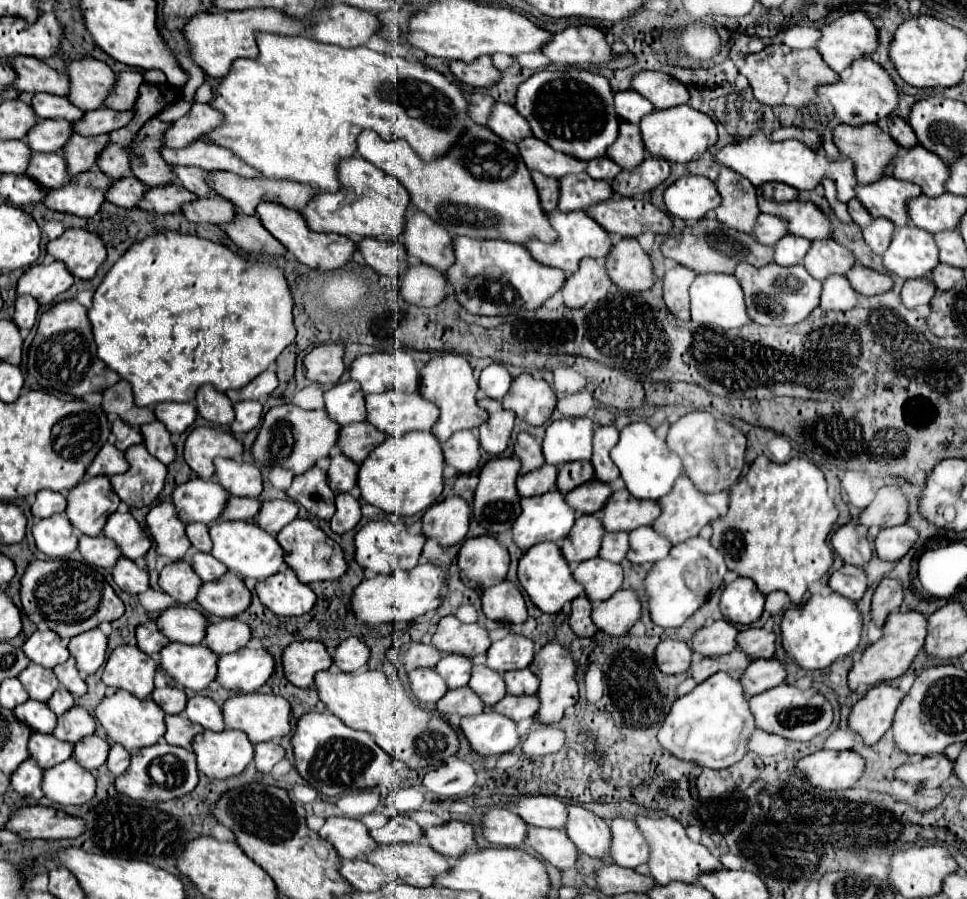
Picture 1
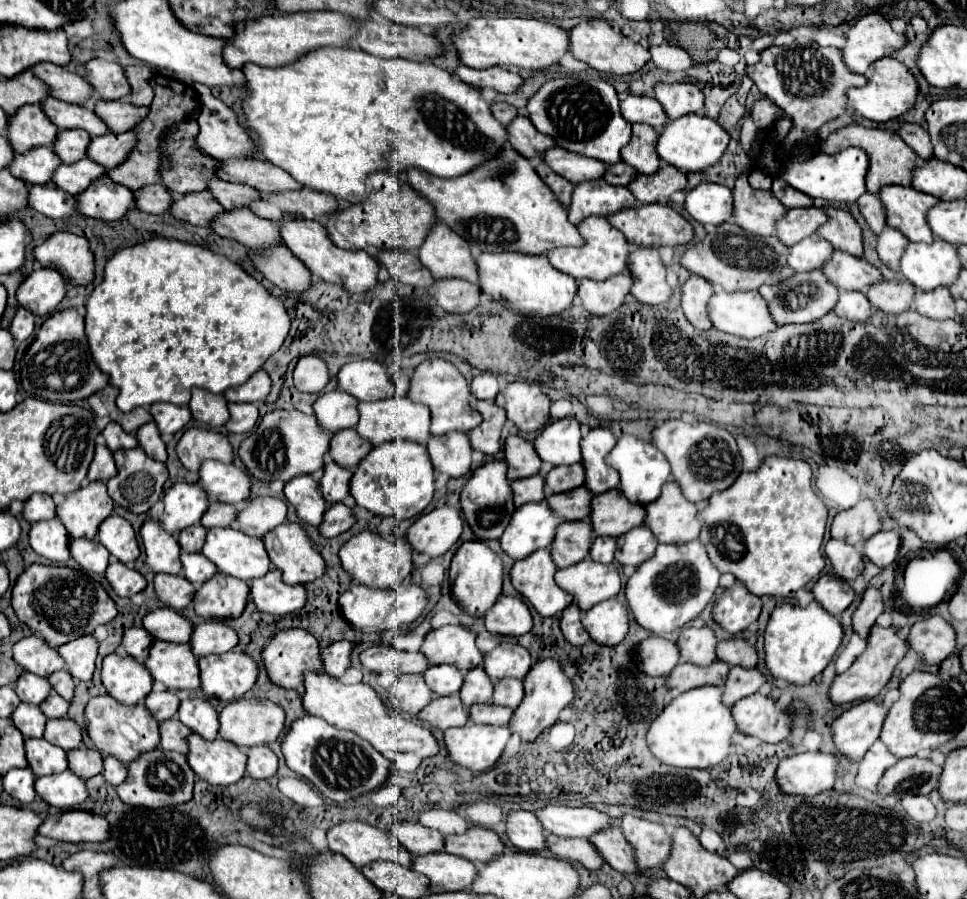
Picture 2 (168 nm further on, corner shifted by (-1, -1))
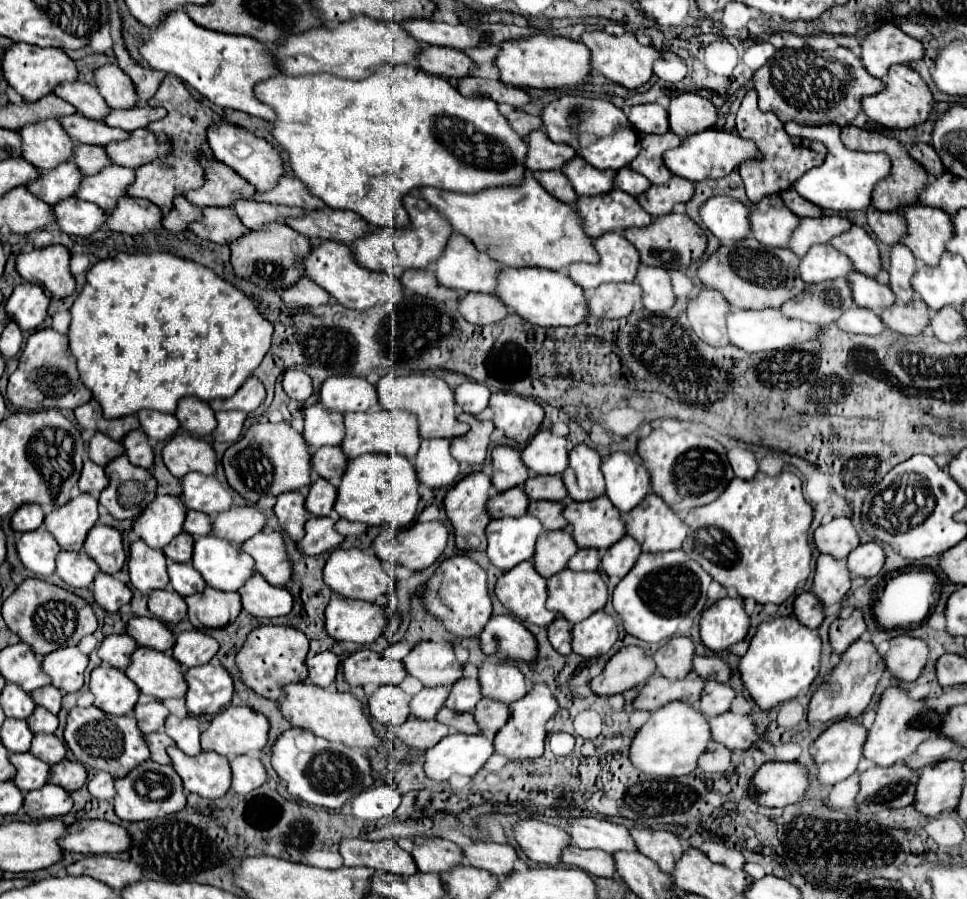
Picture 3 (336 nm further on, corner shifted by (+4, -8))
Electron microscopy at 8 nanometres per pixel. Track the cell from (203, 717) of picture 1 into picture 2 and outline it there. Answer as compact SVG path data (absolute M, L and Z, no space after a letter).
M204 698L184 700L178 708L178 720L204 740L218 736L218 712Z

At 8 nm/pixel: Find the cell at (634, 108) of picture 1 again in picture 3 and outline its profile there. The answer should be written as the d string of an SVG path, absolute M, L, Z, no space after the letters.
M647 103L647 105L635 105L627 113L629 123L635 127L639 133L667 133L669 123L667 123L667 111L657 105L657 103Z

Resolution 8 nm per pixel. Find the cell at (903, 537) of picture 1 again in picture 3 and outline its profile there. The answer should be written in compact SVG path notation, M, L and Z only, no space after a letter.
M881 541L863 543L849 553L847 567L855 577L875 577L885 563L885 547Z

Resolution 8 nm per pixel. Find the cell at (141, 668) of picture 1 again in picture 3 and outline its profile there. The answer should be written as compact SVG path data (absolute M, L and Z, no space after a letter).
M107 663L91 671L89 687L95 695L95 705L111 715L131 715L141 695L125 671Z

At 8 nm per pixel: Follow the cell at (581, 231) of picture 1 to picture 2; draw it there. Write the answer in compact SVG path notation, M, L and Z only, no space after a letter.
M590 216L578 226L582 238L586 240L580 248L556 248L548 252L548 260L554 268L560 272L566 272L568 276L574 276L576 280L592 278L592 280L604 280L606 276L614 276L628 270L628 242L620 230L616 230L608 218L602 216Z

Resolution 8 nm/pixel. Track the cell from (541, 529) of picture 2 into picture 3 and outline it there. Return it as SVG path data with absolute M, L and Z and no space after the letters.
M533 515L495 519L487 527L487 557L501 571L511 571L515 565L533 559L541 531L543 525Z

